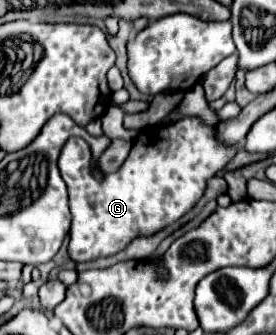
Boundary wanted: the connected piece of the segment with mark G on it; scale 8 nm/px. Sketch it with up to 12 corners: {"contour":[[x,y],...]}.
{"contour":[[199,118],[143,130],[93,176],[61,150],[69,256],[111,256],[179,220],[235,156]]}

